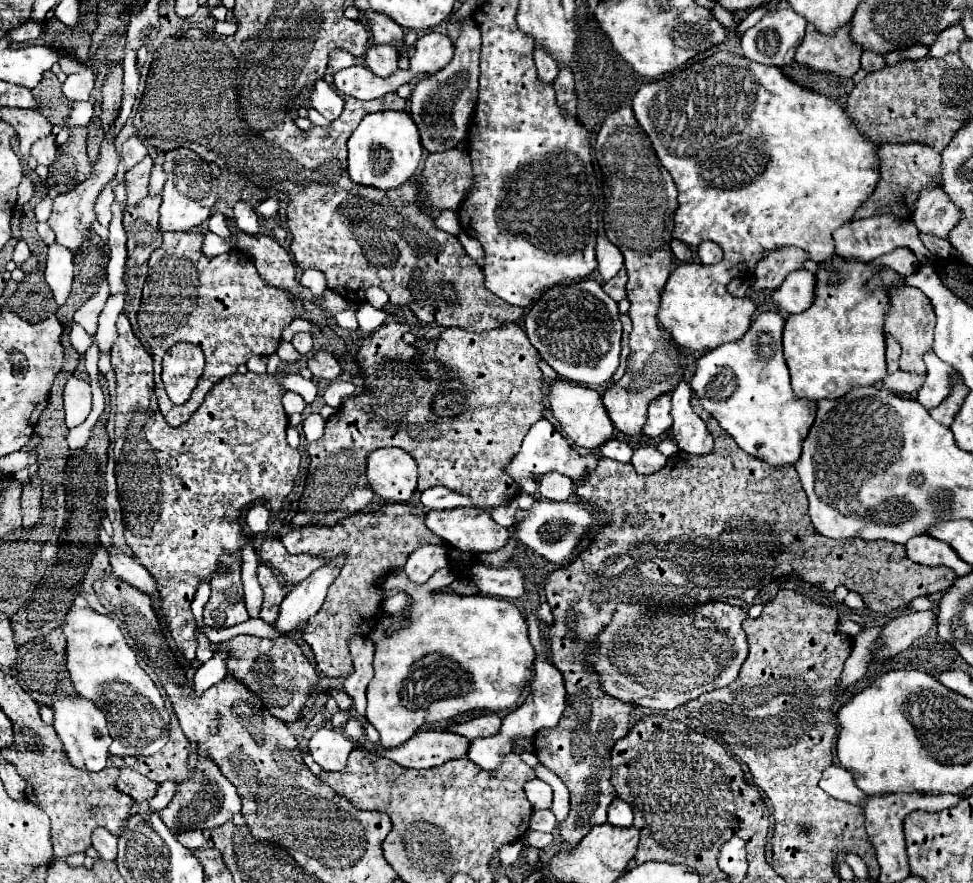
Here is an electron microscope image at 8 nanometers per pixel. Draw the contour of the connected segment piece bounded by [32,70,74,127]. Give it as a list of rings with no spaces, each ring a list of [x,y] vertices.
[[[52,70],[46,72],[46,78],[42,78],[38,90],[32,90],[34,98],[38,98],[40,113],[45,116],[51,124],[63,127],[65,120],[74,106],[72,100],[64,98],[62,94],[62,84],[54,76]]]

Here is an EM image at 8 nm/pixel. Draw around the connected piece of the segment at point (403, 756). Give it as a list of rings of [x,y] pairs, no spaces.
[[[364,722],[364,732],[366,738],[376,746],[376,752],[404,768],[432,768],[438,766],[440,762],[446,762],[456,756],[466,754],[466,742],[468,738],[444,730],[424,730],[414,734],[410,740],[406,740],[398,748],[386,748],[380,744],[380,734]]]

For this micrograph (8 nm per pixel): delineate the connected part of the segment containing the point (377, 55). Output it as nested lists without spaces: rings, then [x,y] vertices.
[[[372,44],[366,52],[366,64],[376,76],[390,76],[398,70],[398,50],[390,44]]]

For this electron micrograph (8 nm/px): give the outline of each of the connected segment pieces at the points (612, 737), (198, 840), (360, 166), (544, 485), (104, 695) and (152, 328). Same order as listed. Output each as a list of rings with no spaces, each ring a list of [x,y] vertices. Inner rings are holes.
[[[694,396],[692,398],[692,408],[694,412],[706,422],[706,426],[712,426],[712,436],[714,436],[714,452],[710,452],[710,456],[694,456],[694,454],[682,454],[678,452],[676,456],[672,456],[668,460],[668,466],[662,468],[660,472],[656,474],[650,474],[650,476],[638,476],[634,466],[630,462],[618,462],[618,460],[610,460],[610,458],[600,458],[598,466],[584,478],[584,482],[580,482],[576,486],[576,496],[584,498],[588,504],[594,504],[602,510],[606,510],[610,514],[608,518],[608,528],[598,528],[598,534],[592,538],[592,544],[580,552],[576,556],[578,560],[578,566],[562,566],[558,570],[554,570],[552,574],[548,574],[546,578],[546,584],[544,584],[544,592],[546,592],[546,602],[550,604],[542,604],[538,608],[538,618],[544,622],[544,624],[552,624],[550,628],[550,642],[552,642],[552,660],[554,660],[554,666],[562,672],[564,680],[566,680],[566,708],[564,708],[564,714],[560,718],[560,722],[554,726],[554,728],[542,728],[534,734],[534,754],[538,756],[538,760],[550,768],[552,772],[558,774],[558,778],[566,784],[568,792],[570,792],[570,812],[566,816],[566,820],[560,822],[558,830],[560,830],[560,836],[574,848],[578,846],[578,842],[590,832],[592,826],[596,824],[604,824],[606,822],[606,810],[610,806],[610,802],[614,800],[616,792],[614,792],[614,786],[610,784],[610,776],[612,776],[612,768],[610,768],[610,752],[612,752],[612,746],[616,744],[618,738],[624,738],[628,734],[628,718],[632,716],[632,704],[628,702],[622,702],[622,700],[616,700],[608,694],[604,694],[600,690],[600,684],[598,684],[598,676],[596,672],[588,672],[584,668],[584,658],[582,658],[582,652],[592,652],[594,648],[598,648],[598,642],[594,640],[596,634],[606,626],[606,622],[610,622],[618,602],[644,602],[648,600],[650,606],[664,606],[666,602],[666,608],[670,606],[696,606],[696,604],[706,604],[706,602],[716,602],[716,600],[722,600],[726,604],[732,604],[732,606],[740,606],[740,608],[746,608],[746,598],[754,598],[754,596],[742,596],[738,598],[738,594],[718,594],[718,590],[710,590],[710,562],[706,562],[706,546],[722,546],[722,538],[742,538],[742,534],[754,534],[754,540],[756,542],[762,542],[762,550],[766,550],[766,578],[780,578],[780,576],[790,576],[790,574],[796,574],[800,576],[804,582],[808,584],[816,584],[816,586],[822,586],[822,590],[826,592],[834,592],[838,586],[846,586],[850,592],[858,592],[866,604],[866,608],[870,608],[872,612],[878,612],[878,614],[886,614],[886,612],[892,612],[896,608],[904,608],[908,606],[914,598],[918,596],[930,596],[930,594],[936,594],[936,592],[946,592],[954,580],[956,580],[956,574],[954,570],[946,568],[946,566],[934,566],[934,568],[928,568],[928,566],[920,566],[920,564],[914,564],[906,558],[906,552],[902,548],[902,544],[894,544],[894,542],[886,542],[886,540],[880,540],[880,542],[862,542],[860,538],[852,538],[850,542],[834,542],[830,538],[822,538],[818,536],[818,532],[814,530],[812,522],[810,522],[810,516],[808,516],[808,498],[800,486],[800,480],[798,480],[798,474],[794,470],[794,466],[784,466],[784,468],[774,468],[770,464],[764,464],[760,458],[750,458],[744,450],[740,450],[732,438],[718,426],[718,422],[714,422],[714,418],[710,418],[702,406],[700,406],[700,400]]]
[[[186,830],[186,832],[180,832],[178,836],[178,842],[190,850],[196,850],[196,848],[206,848],[208,842],[206,838],[202,836],[202,830]]]
[[[376,112],[368,114],[348,140],[348,174],[356,184],[382,190],[396,188],[414,176],[422,158],[420,132],[408,112]]]
[[[546,472],[540,480],[540,496],[552,502],[560,502],[560,500],[568,500],[574,494],[574,484],[568,476],[560,474],[560,472]]]
[[[70,608],[62,624],[66,636],[66,668],[76,692],[82,698],[96,702],[108,720],[112,736],[110,754],[116,756],[150,756],[156,754],[168,742],[170,714],[164,708],[164,700],[150,680],[150,676],[138,666],[136,652],[128,646],[120,626],[92,608]]]
[[[164,234],[160,246],[160,296],[156,296],[156,318],[144,318],[144,326],[140,326],[142,338],[148,340],[152,348],[156,382],[154,390],[160,412],[174,428],[188,422],[210,388],[224,376],[234,374],[240,364],[250,360],[250,356],[274,354],[282,340],[282,330],[292,322],[294,312],[286,294],[274,286],[268,286],[244,252],[228,252],[214,258],[204,258],[200,244],[202,234]],[[176,342],[200,342],[205,358],[204,371],[196,390],[182,406],[176,406],[168,400],[160,380],[162,356]]]

